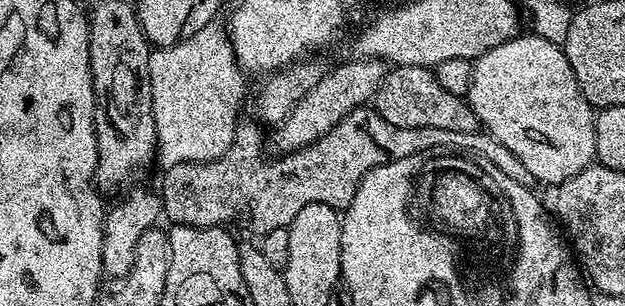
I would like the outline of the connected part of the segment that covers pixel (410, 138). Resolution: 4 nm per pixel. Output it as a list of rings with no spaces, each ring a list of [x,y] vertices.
[[[372,107],[351,111],[327,135],[306,149],[278,156],[278,161],[261,158],[263,129],[260,124],[252,124],[238,124],[234,141],[221,158],[202,164],[179,163],[161,173],[161,207],[164,216],[174,221],[174,226],[215,229],[238,225],[256,235],[288,229],[295,215],[299,215],[307,203],[323,203],[343,211],[355,197],[355,191],[367,171],[386,165],[388,161],[407,159],[407,155],[416,153],[425,155],[430,151],[460,151],[465,155],[476,155],[481,161],[495,163],[507,179],[515,179],[515,183],[523,183],[523,187],[536,190],[539,185],[535,175],[523,167],[520,159],[487,132],[391,127],[391,123],[387,123],[387,119],[380,117]]]

